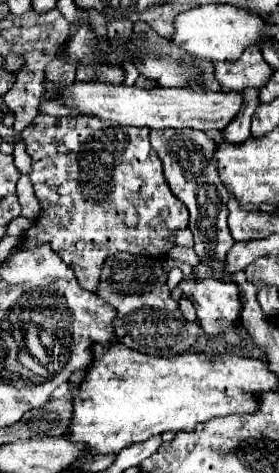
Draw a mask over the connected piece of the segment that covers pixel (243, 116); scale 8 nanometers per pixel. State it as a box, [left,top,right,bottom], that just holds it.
[224,87,260,141]

